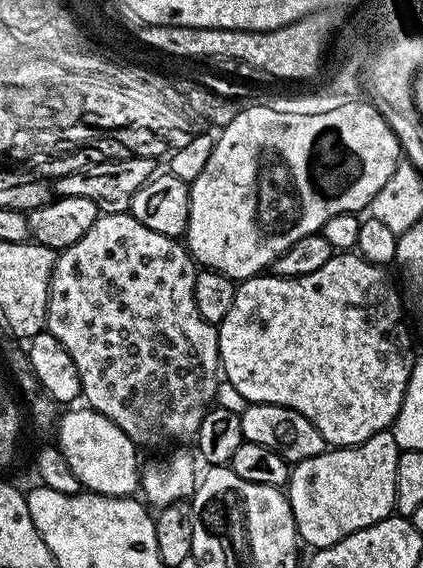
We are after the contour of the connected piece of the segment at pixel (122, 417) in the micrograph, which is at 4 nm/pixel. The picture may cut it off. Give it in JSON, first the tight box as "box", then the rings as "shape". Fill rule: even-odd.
{"box":[46,211,221,448],"shape":[[[130,211],[126,212],[109,212],[100,214],[95,219],[93,226],[89,226],[89,230],[85,230],[85,234],[81,238],[77,238],[77,242],[73,242],[73,246],[62,249],[55,257],[55,265],[53,266],[53,274],[51,275],[51,285],[49,286],[49,302],[47,303],[47,323],[46,327],[53,334],[53,338],[57,338],[57,342],[61,342],[61,346],[65,346],[65,350],[69,350],[69,358],[73,358],[73,366],[77,366],[77,374],[81,378],[81,386],[83,387],[81,396],[85,401],[86,407],[97,410],[101,414],[105,414],[105,418],[109,418],[117,426],[121,426],[121,430],[125,430],[125,434],[129,434],[129,438],[135,441],[136,445],[143,446],[148,444],[149,447],[155,448],[158,444],[171,444],[174,440],[191,440],[194,441],[199,435],[199,424],[205,418],[208,408],[212,407],[215,391],[219,388],[219,380],[221,384],[221,365],[219,362],[219,329],[214,324],[210,324],[208,320],[203,320],[201,314],[197,310],[197,302],[195,301],[195,278],[197,275],[197,265],[191,259],[186,247],[176,237],[166,236],[165,234],[157,234],[157,230],[149,230],[149,226],[145,226],[141,222],[137,222],[137,218],[131,216]]]}

